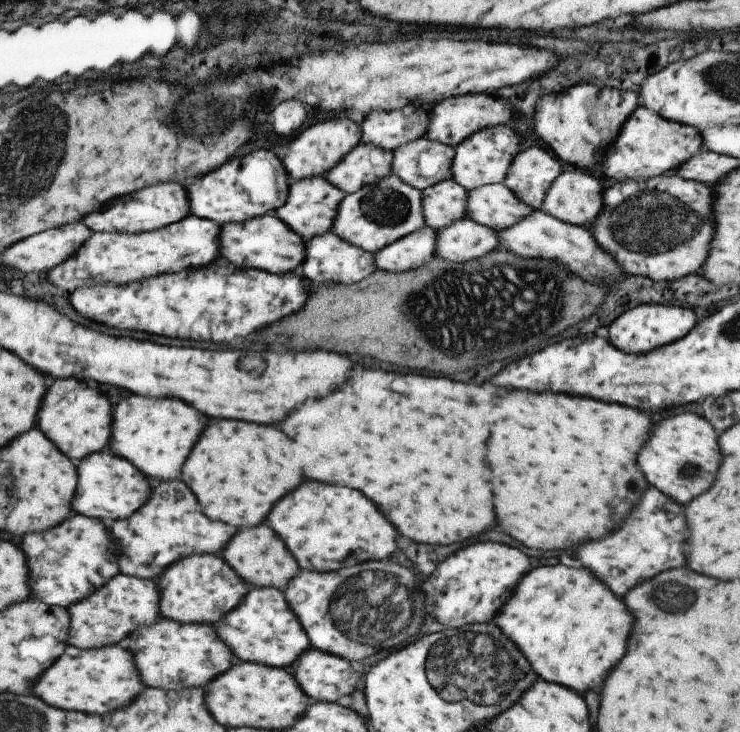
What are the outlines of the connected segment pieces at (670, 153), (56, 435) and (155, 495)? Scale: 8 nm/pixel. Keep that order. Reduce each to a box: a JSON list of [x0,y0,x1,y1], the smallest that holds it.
[[599,106,703,182],[38,380,110,460],[109,480,238,581]]

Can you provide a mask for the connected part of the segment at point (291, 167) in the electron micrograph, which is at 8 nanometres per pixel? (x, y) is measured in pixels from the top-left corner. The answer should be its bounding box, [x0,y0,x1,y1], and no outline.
[276,118,362,185]

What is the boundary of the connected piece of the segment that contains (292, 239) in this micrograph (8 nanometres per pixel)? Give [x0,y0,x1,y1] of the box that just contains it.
[220,212,307,275]

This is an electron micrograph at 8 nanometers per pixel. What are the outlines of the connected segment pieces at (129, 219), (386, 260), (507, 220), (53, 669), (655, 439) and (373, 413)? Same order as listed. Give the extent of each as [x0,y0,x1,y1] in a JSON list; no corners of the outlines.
[[84,182,190,234],[374,225,437,272],[468,183,535,232],[31,645,144,714],[638,414,721,504],[282,370,496,544]]

